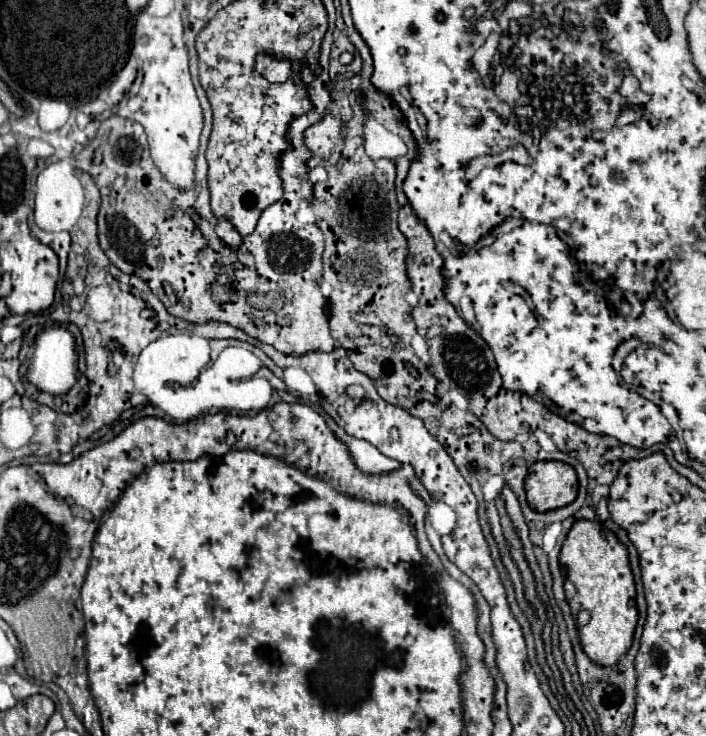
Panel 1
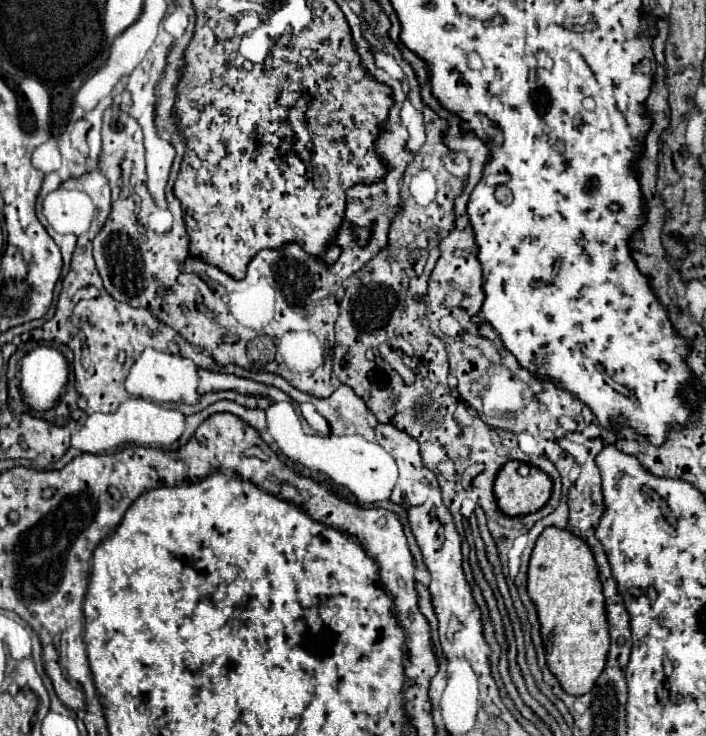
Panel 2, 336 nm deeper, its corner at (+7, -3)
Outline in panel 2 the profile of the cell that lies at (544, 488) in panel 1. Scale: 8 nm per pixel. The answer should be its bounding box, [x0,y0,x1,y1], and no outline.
[493,460,553,516]

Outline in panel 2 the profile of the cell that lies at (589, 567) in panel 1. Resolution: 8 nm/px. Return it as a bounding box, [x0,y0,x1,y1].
[527,528,609,696]

